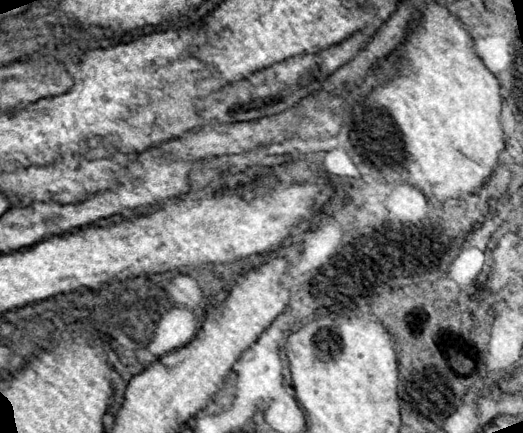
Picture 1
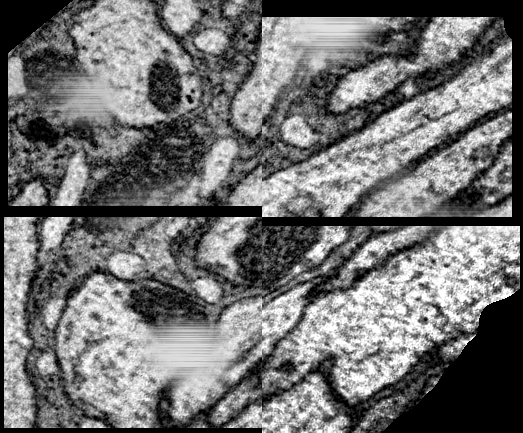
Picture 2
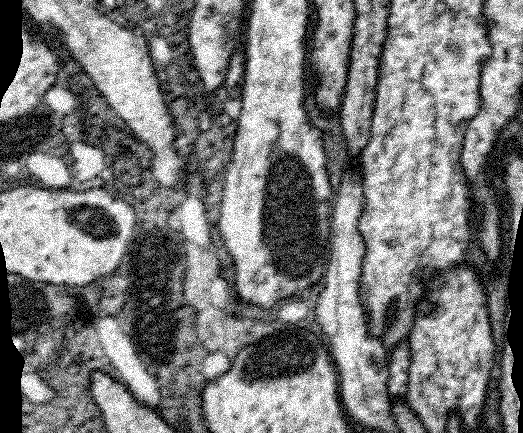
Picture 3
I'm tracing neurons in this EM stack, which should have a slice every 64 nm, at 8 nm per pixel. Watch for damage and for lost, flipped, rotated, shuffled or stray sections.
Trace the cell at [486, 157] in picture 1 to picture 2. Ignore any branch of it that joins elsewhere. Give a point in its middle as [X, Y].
[120, 344]

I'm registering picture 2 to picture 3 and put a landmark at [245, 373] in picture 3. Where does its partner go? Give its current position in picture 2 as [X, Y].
[131, 292]

